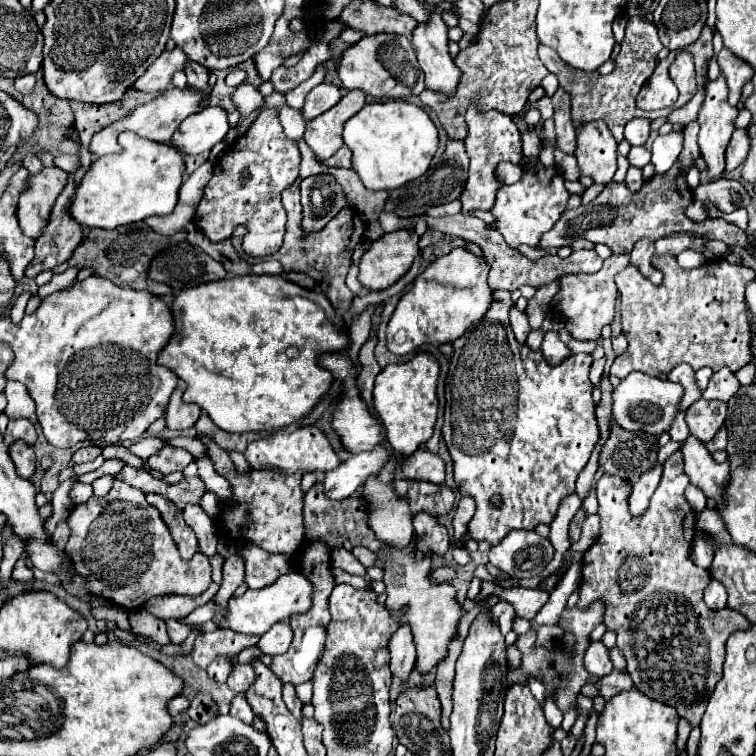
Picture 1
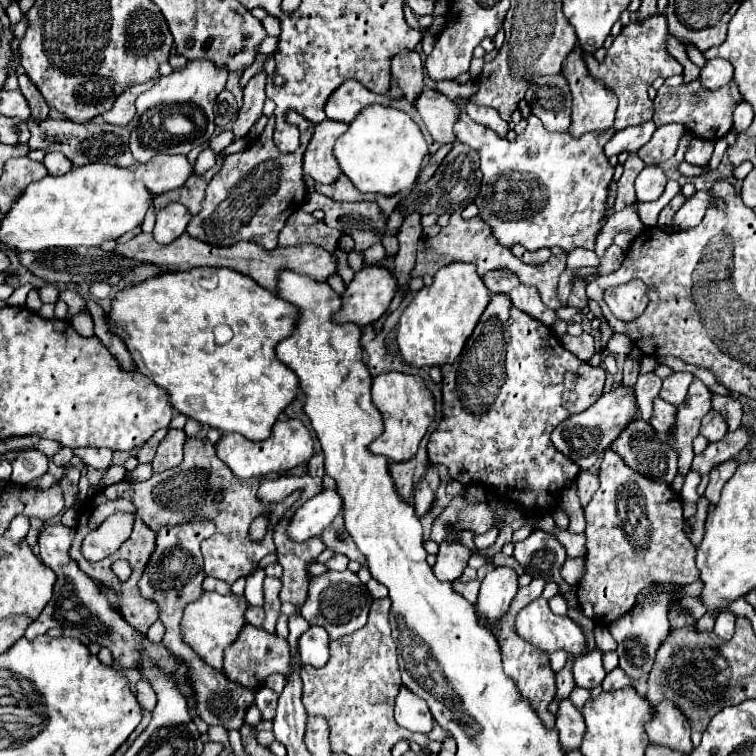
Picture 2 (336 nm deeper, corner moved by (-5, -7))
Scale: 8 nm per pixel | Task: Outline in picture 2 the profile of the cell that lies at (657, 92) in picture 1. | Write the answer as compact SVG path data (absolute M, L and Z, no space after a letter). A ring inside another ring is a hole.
M697 78L692 83L678 85L676 89L662 87L656 93L656 99L654 99L654 123L658 127L666 125L666 123L682 123L692 135L716 141L716 139L722 139L732 129L732 111L736 109L738 103L742 103L742 97L740 97L740 91L734 80L730 81L728 85L724 85L722 89L718 89L718 91L710 91L710 89L704 89L700 79ZM696 91L702 97L698 101L698 105L694 105L694 101L688 99L690 93L696 93Z

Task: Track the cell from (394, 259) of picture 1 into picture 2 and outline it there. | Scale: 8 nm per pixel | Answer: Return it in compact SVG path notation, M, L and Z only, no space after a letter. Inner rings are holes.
M384 265L364 267L342 293L342 311L336 313L336 321L352 321L358 327L378 321L388 309L394 291L396 277L390 269L384 269Z

